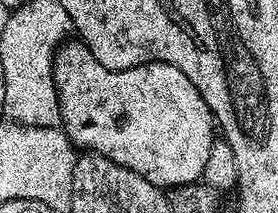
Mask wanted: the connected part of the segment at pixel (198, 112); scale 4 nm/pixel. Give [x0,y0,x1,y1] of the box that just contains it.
[53,41,215,189]

